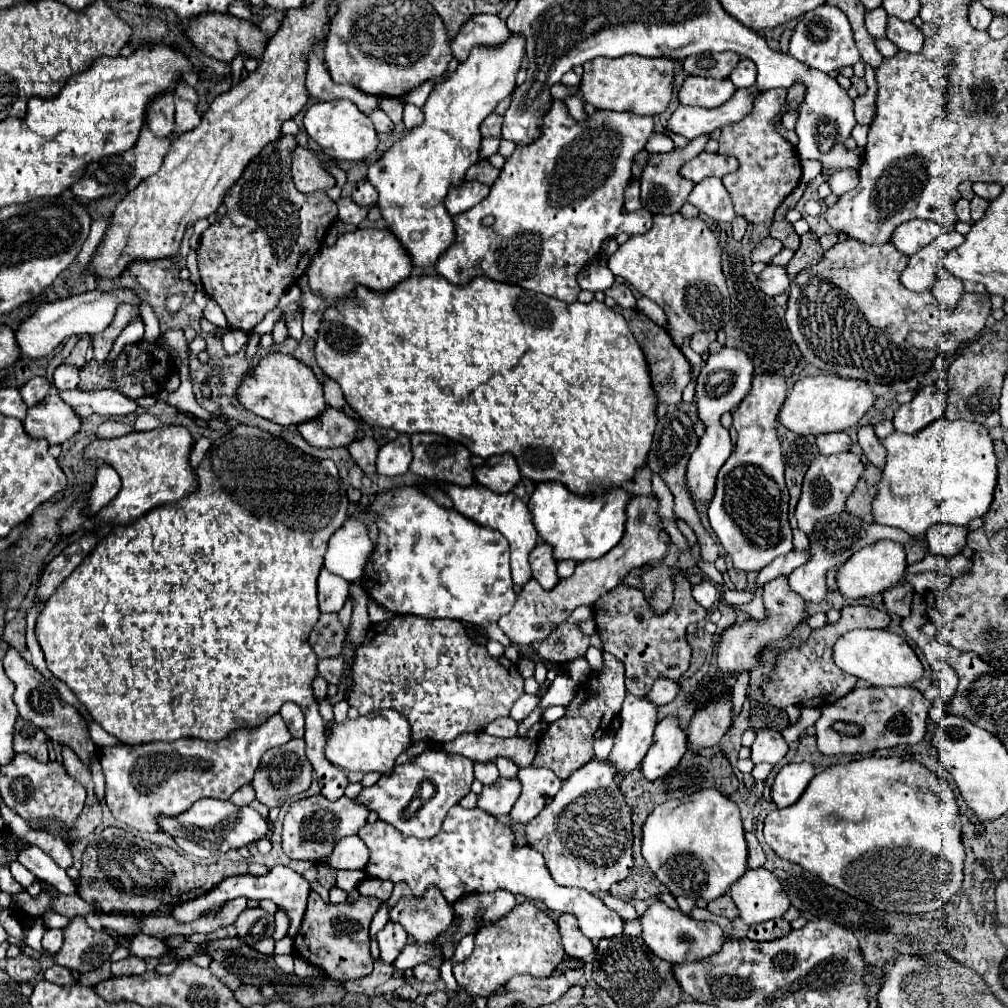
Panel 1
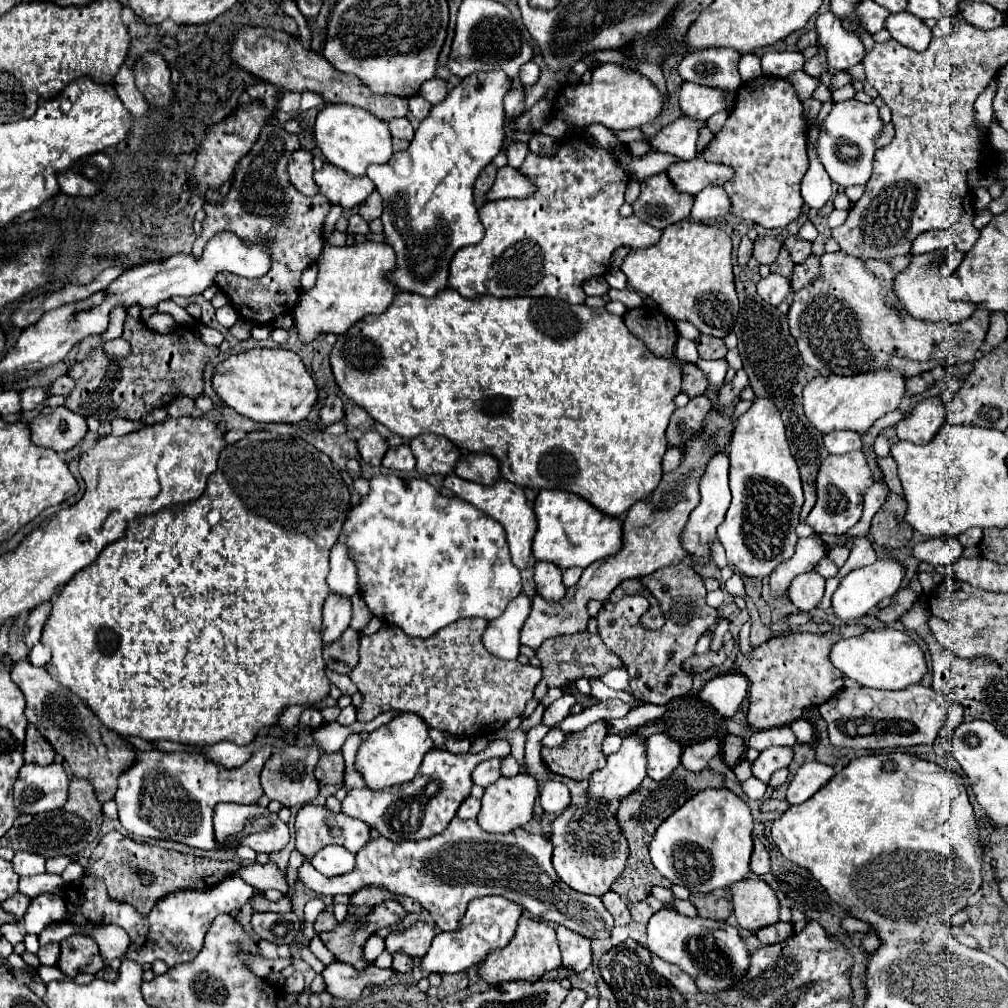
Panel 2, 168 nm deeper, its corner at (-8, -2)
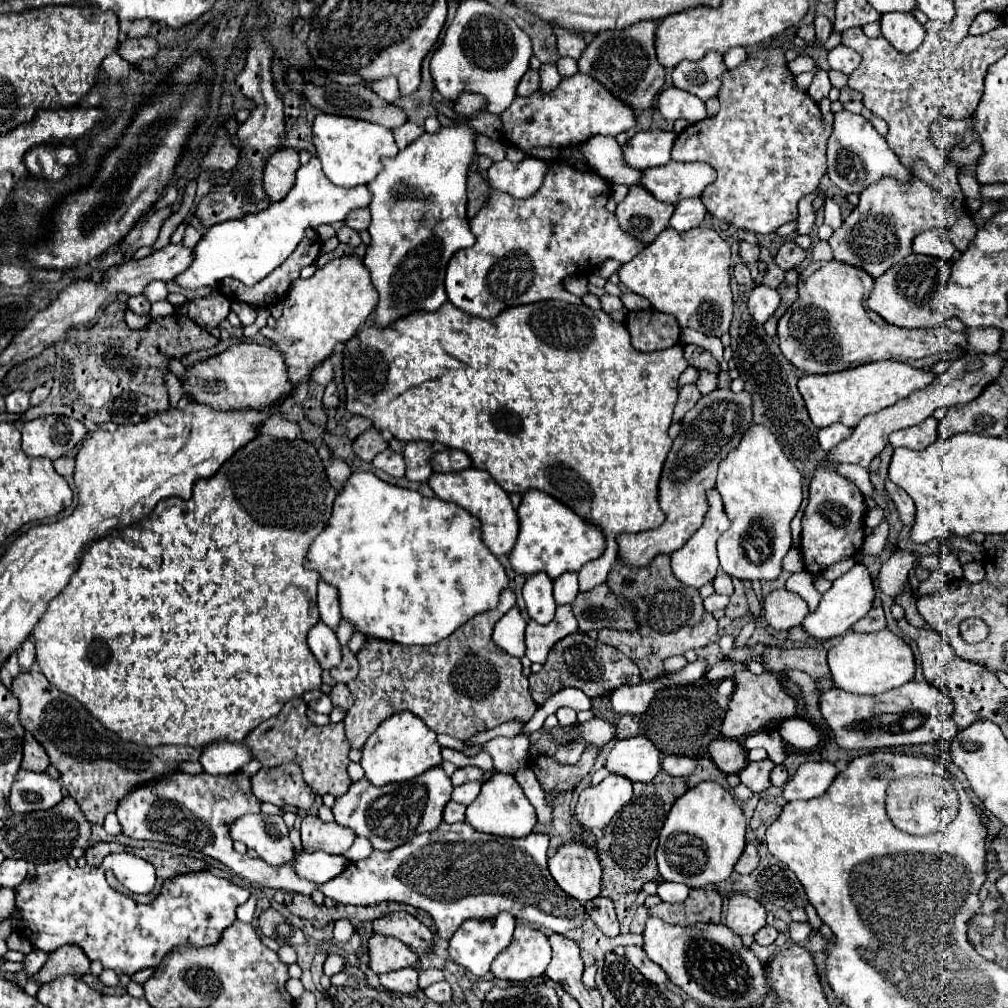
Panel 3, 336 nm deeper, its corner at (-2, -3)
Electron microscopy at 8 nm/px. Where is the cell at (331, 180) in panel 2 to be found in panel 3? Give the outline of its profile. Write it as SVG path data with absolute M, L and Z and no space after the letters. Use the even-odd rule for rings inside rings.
M312 157L296 171L294 187L282 201L272 203L268 209L250 213L242 219L212 225L202 237L202 241L194 247L194 265L190 265L190 269L186 269L186 273L180 273L174 281L180 287L188 289L196 289L200 285L216 287L224 277L238 279L244 285L254 285L288 259L288 255L304 239L306 229L342 223L350 211L368 207L370 197L372 193L366 185L342 189L326 181L318 157Z

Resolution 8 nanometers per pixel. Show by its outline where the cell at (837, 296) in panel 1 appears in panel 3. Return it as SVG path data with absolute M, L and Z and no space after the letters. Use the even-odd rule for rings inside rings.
M812 261L800 271L798 299L778 321L782 355L802 373L836 373L872 361L900 361L928 369L942 359L958 359L966 349L966 333L940 329L898 329L867 306L874 279L840 261Z

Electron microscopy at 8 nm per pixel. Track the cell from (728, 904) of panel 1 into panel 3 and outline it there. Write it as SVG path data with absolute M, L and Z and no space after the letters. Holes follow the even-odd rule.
M690 889L684 903L658 903L648 909L648 917L660 917L670 925L694 925L694 923L720 923L722 897L714 889Z

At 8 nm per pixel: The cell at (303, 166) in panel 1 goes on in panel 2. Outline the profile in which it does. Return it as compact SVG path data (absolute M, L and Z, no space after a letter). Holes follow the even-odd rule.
M296 150L292 154L292 160L288 164L288 174L290 174L290 182L292 186L302 192L304 196L316 196L318 184L314 182L314 166L312 166L312 152L310 150Z

